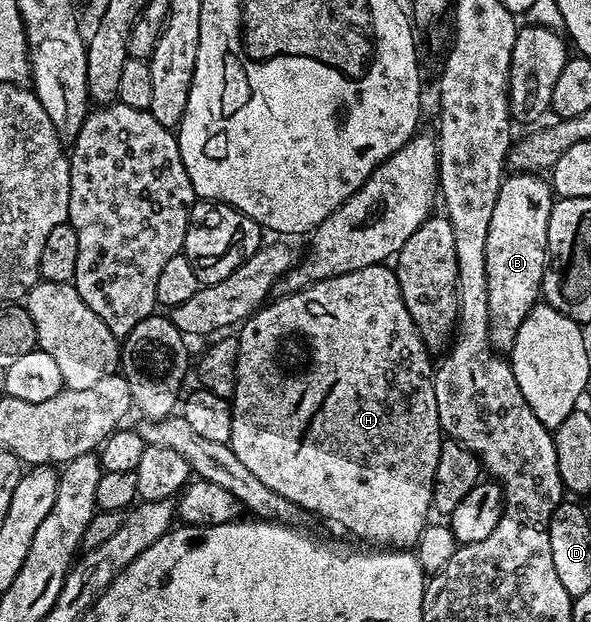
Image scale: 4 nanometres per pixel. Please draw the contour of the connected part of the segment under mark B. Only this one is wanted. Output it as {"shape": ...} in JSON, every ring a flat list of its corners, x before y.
{"shape":[[511,172,504,177,501,188,497,192,497,204,493,204,493,216,489,220,489,237,485,239,485,284,489,288,489,336,491,337,491,345,500,352,510,352,514,347,514,341,517,340,518,329,524,323,526,316,535,304,540,301,541,291,543,289,543,277,549,265,549,255,547,245,549,244,549,216,551,209,556,204,553,197,550,181,546,177,540,176,535,172]]}

